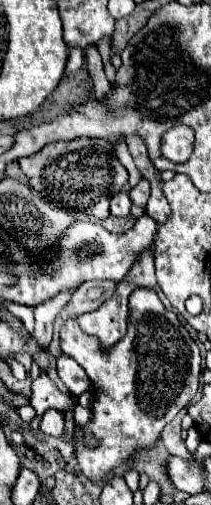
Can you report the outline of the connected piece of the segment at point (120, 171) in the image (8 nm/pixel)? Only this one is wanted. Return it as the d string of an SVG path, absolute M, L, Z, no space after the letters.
M79 137L69 143L65 141L47 143L41 151L29 157L21 157L17 159L17 163L21 171L27 175L31 189L37 191L41 197L47 197L47 201L53 203L71 197L73 199L73 209L69 209L71 215L83 213L95 219L109 217L111 197L123 191L123 185L129 179L129 173L117 159L113 145L109 141L89 139L89 137Z

